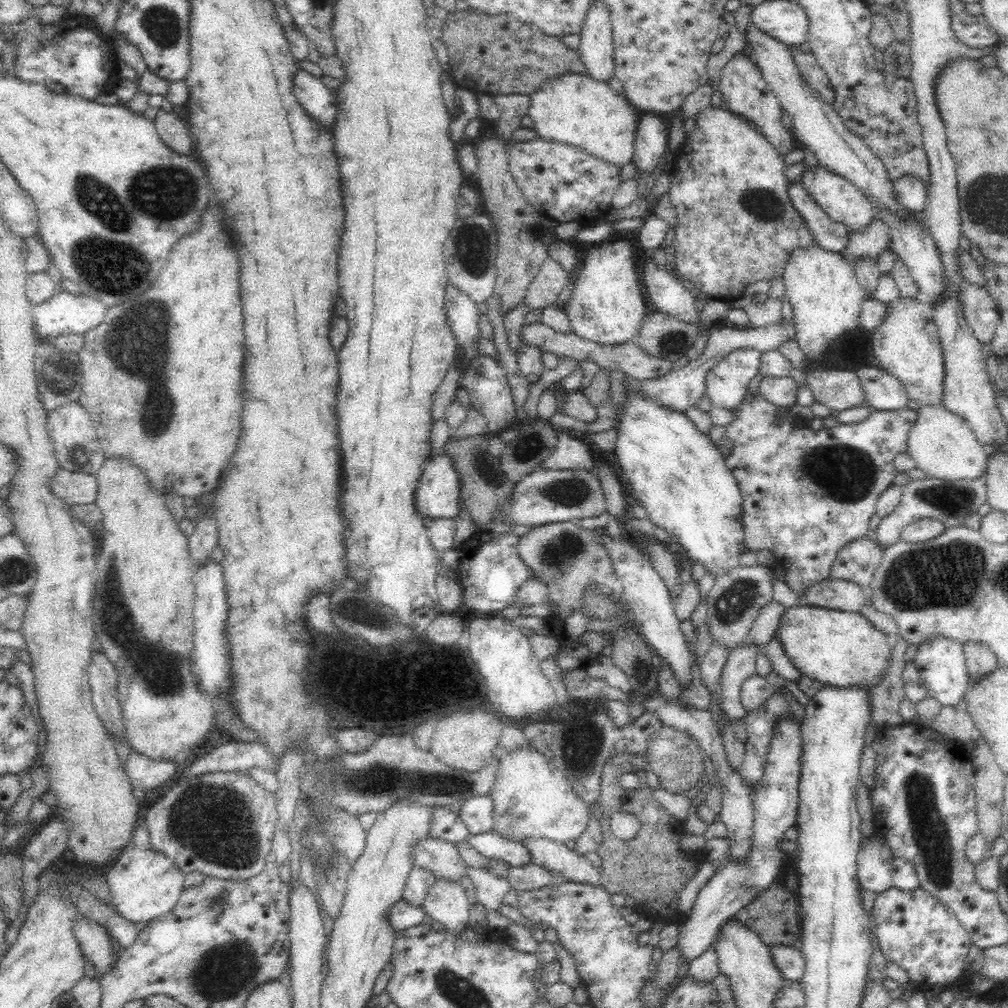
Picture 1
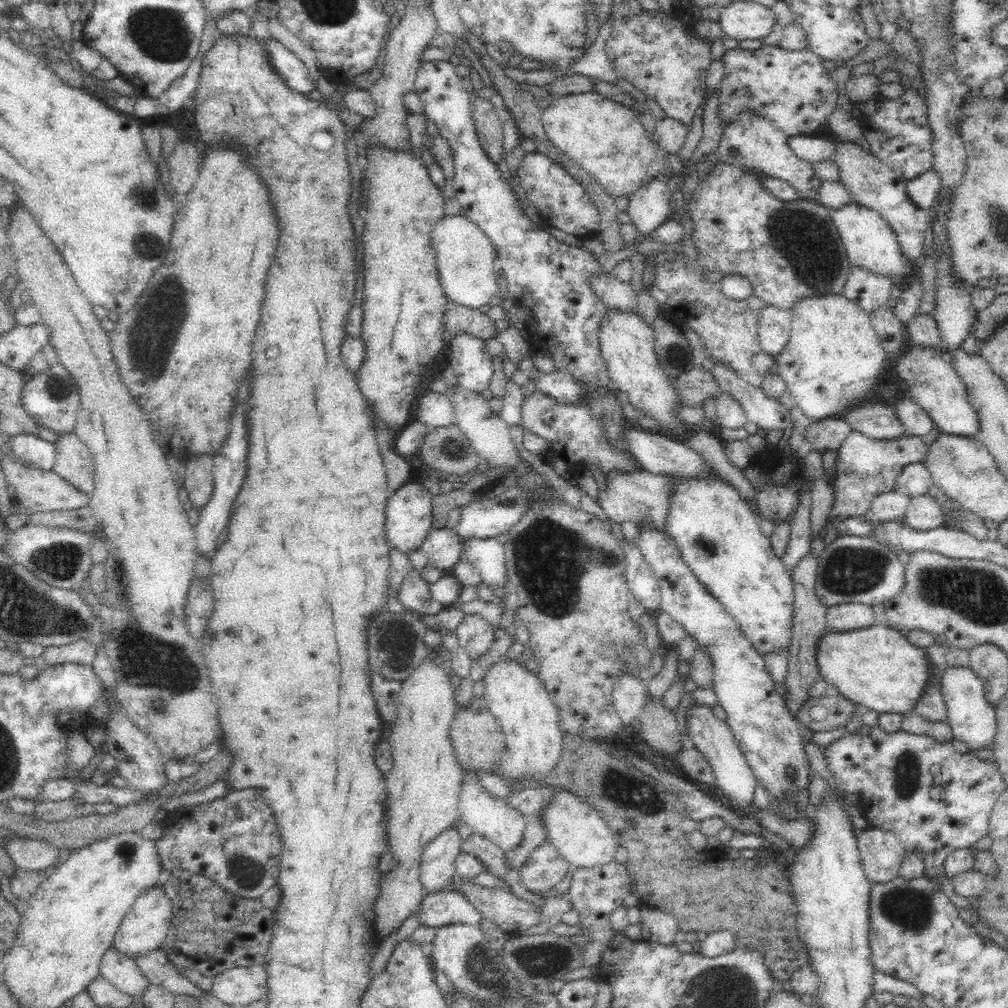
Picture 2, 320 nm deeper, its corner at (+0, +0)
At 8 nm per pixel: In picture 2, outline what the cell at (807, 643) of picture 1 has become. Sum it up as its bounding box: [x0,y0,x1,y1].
[817,622,931,715]

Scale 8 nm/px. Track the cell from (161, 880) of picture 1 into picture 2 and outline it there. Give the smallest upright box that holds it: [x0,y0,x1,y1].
[113,884,172,960]

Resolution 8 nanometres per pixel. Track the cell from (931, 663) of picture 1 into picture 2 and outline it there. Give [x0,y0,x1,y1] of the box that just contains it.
[941,667,997,752]

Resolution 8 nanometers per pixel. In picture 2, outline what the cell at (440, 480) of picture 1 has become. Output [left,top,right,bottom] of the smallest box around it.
[384,482,433,554]

